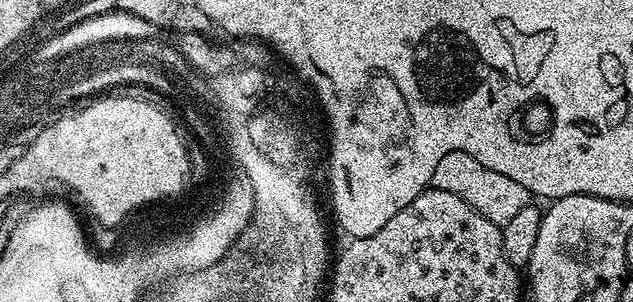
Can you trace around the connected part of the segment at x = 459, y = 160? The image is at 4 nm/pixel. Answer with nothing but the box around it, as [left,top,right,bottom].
[432,151,531,226]

